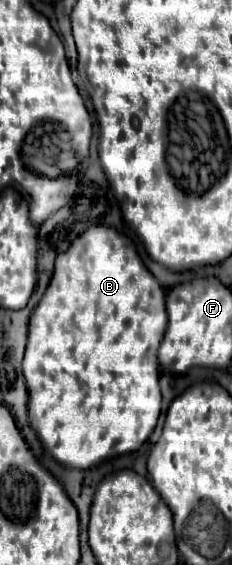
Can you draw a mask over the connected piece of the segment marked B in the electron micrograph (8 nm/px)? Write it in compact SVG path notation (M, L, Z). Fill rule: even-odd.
M93 225L83 235L79 235L79 239L75 239L75 243L71 243L71 247L65 253L57 255L53 279L51 279L43 299L39 301L35 311L31 313L29 339L27 339L27 349L25 349L25 357L23 357L23 375L25 375L25 381L27 381L27 389L29 389L29 407L27 407L29 423L35 429L35 433L39 435L43 447L61 465L67 465L67 467L73 467L73 469L89 469L89 467L97 465L99 461L103 461L107 457L133 453L149 439L149 435L153 433L153 429L157 425L159 409L161 409L157 349L159 349L165 327L167 327L165 291L157 283L157 279L147 271L147 267L143 265L141 257L135 251L135 245L133 245L133 241L129 237L117 233L111 227Z

